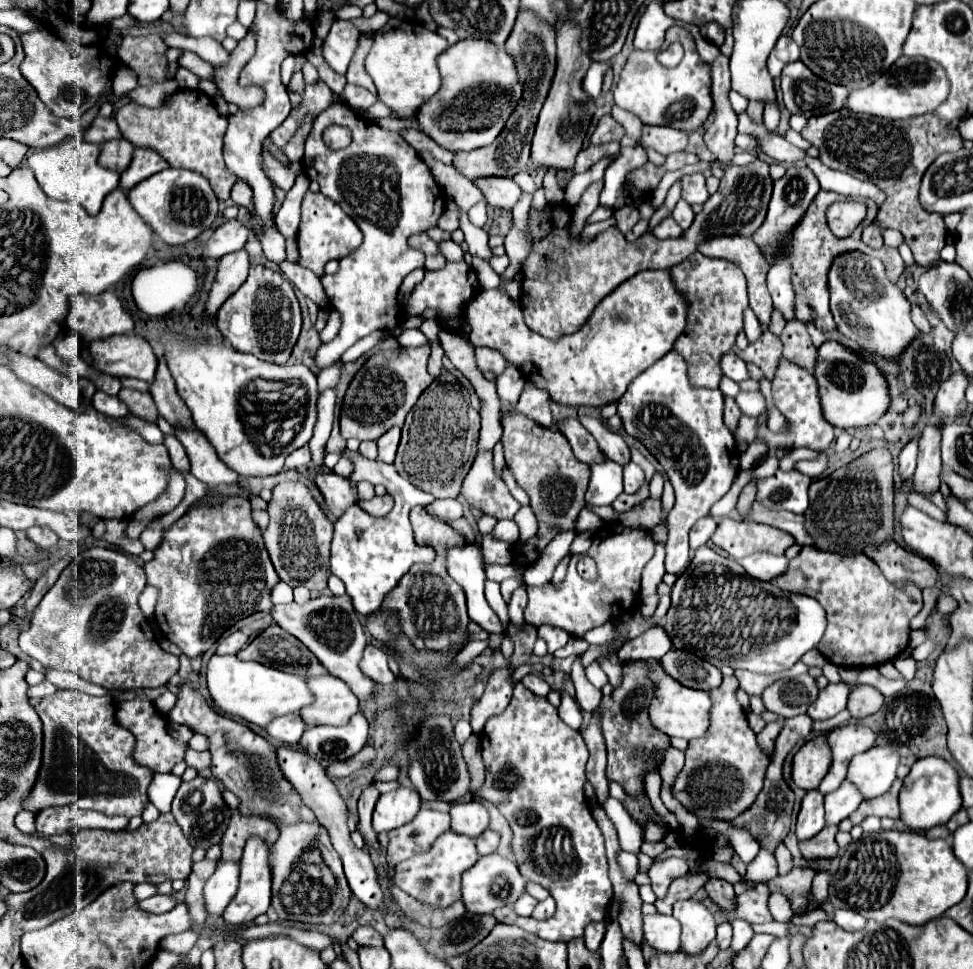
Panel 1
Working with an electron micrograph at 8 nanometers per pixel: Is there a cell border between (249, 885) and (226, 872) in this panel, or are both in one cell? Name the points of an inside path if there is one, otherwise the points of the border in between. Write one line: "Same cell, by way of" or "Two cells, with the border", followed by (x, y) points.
Two cells, with the border (222, 916), (224, 914), (224, 911), (227, 910), (230, 901), (232, 901), (232, 899), (234, 899), (234, 897), (236, 896), (239, 887), (239, 862)

